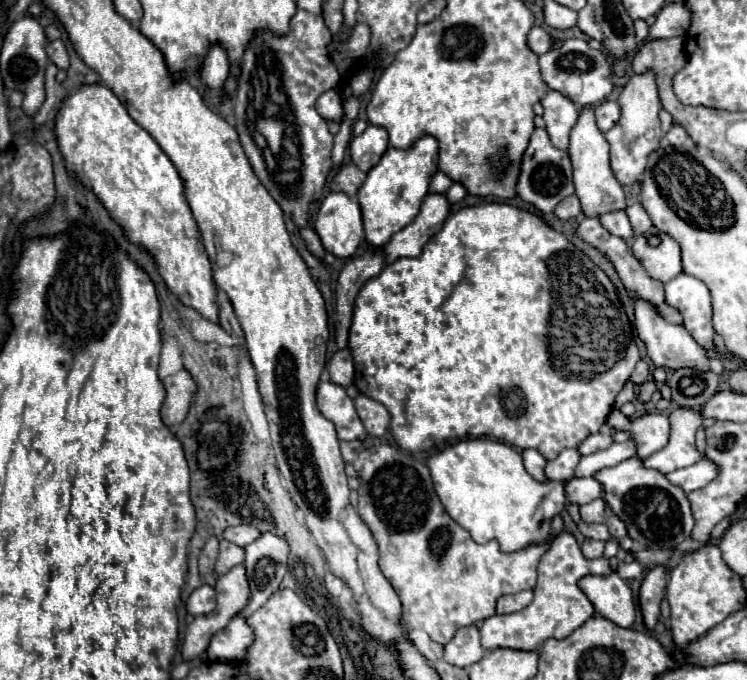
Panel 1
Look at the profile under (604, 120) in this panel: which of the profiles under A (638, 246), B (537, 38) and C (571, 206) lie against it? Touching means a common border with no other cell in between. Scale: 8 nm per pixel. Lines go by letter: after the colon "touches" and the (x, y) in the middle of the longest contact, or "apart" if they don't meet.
A: apart
B: apart
C: apart

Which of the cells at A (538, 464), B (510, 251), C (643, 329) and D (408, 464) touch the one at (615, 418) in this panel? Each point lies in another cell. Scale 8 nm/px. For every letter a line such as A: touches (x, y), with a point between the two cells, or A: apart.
A: apart
B: touches (609, 415)
C: apart
D: apart

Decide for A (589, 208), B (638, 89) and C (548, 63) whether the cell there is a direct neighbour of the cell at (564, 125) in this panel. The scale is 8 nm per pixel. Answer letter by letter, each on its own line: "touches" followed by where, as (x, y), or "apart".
A: touches (572, 128)
B: apart
C: touches (566, 96)

